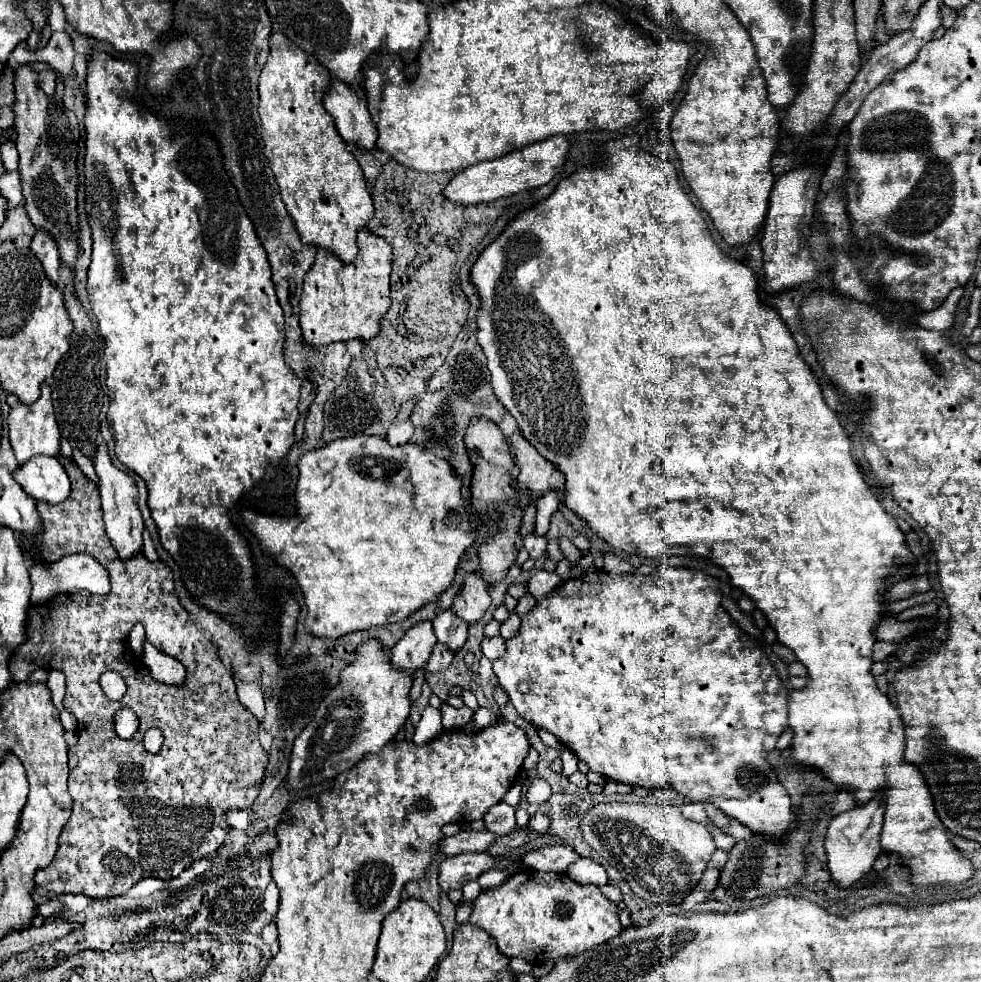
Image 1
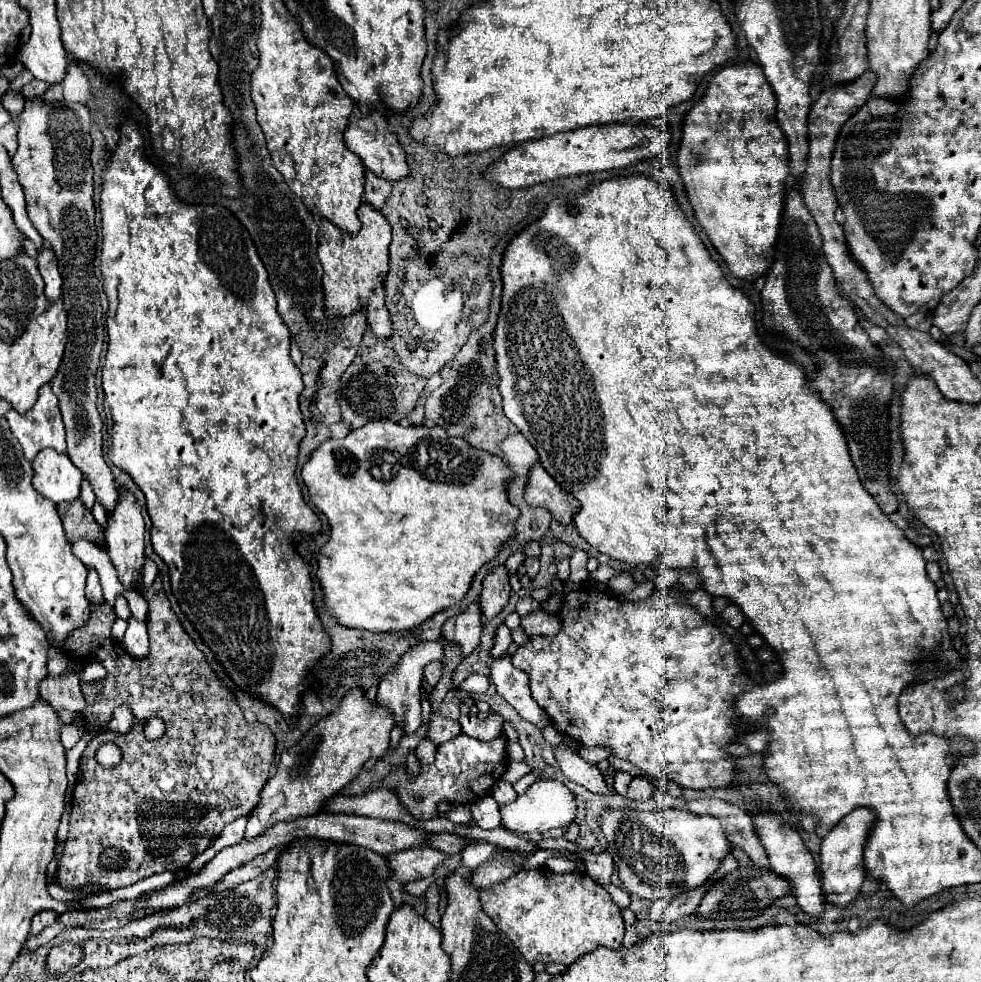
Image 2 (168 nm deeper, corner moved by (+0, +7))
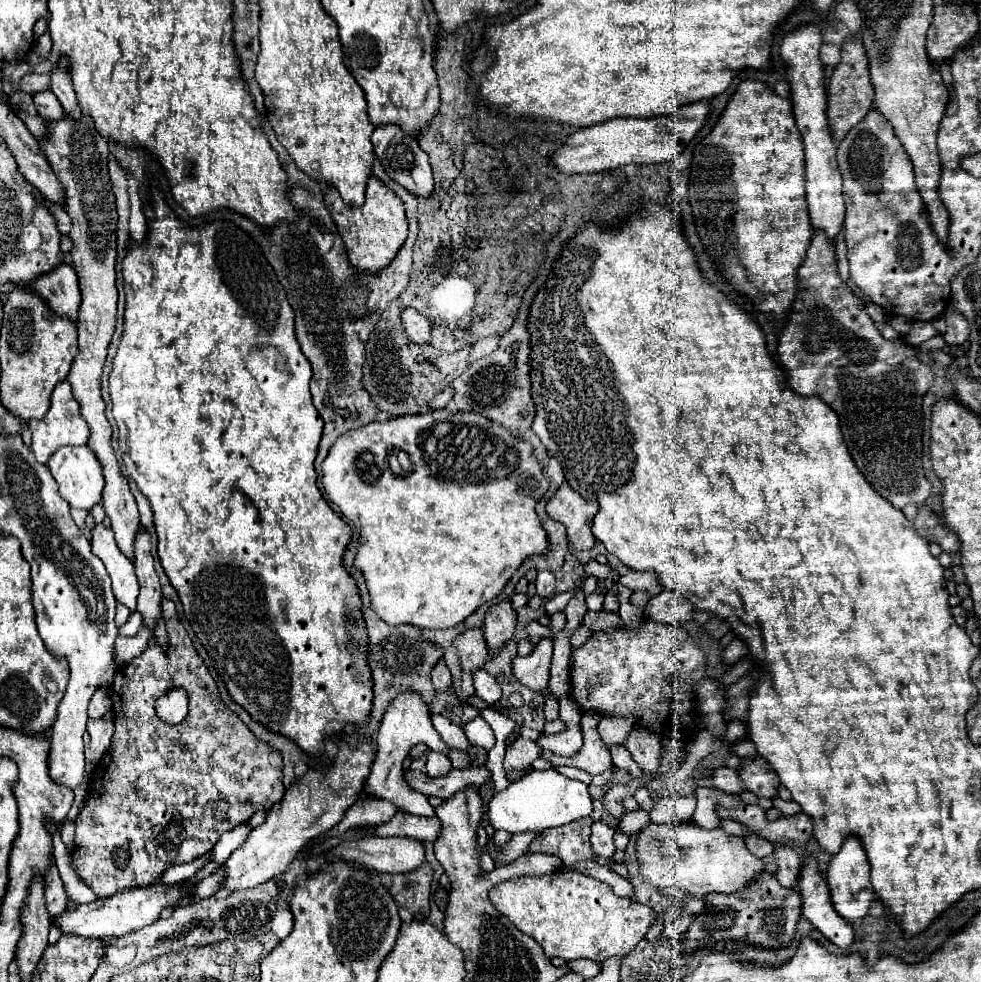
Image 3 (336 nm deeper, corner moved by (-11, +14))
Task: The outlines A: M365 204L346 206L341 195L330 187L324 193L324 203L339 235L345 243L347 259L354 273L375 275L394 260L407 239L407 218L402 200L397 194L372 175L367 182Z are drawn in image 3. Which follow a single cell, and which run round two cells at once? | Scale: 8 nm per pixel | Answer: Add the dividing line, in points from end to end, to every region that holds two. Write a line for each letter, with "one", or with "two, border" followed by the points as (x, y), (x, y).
A: one

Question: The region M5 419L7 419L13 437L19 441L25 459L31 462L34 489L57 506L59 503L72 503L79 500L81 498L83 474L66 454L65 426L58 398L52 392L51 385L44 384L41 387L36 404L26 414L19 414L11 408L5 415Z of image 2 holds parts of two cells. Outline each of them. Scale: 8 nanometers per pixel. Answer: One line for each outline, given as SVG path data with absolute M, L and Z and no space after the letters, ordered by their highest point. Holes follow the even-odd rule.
M44 384L41 387L36 404L26 414L19 414L11 408L5 415L5 419L7 419L13 437L19 441L27 461L32 462L36 455L39 455L46 448L52 448L58 453L66 454L67 441L65 438L65 426L62 420L58 398L52 392L51 385Z
M46 448L36 455L31 465L34 489L55 505L81 498L83 474L67 454Z

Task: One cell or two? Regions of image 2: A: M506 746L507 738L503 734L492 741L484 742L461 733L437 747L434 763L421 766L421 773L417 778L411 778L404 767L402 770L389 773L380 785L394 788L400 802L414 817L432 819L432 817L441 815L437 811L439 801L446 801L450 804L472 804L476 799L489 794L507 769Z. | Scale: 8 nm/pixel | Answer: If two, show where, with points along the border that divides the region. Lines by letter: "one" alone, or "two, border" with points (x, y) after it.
A: one

